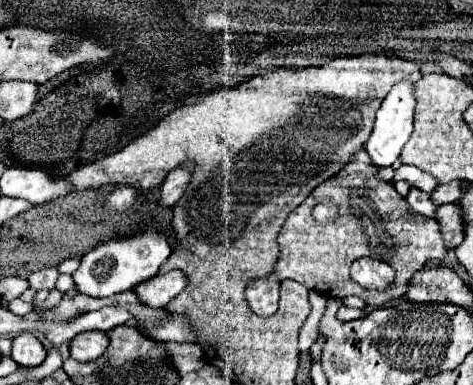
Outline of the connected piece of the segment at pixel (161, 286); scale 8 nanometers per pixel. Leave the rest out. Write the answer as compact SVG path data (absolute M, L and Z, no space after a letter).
M175 269L175 271L169 271L165 275L157 275L151 281L141 283L137 287L137 295L143 299L143 303L147 303L151 307L165 307L187 285L189 285L187 275L179 269Z

